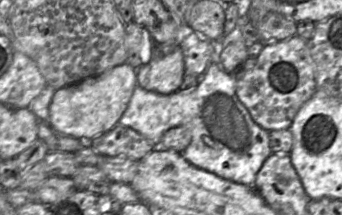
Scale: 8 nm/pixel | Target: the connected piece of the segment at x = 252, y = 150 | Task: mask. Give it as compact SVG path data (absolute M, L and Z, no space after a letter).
M222 38L213 42L212 63L202 75L197 88L190 93L176 91L168 95L161 95L136 86L129 104L119 119L119 124L130 127L158 145L163 134L173 127L182 126L191 134L191 142L181 153L184 159L197 168L211 172L223 179L253 187L256 175L264 161L272 154L269 132L256 124L246 107L236 95L235 79L233 74L227 73L220 66Z

